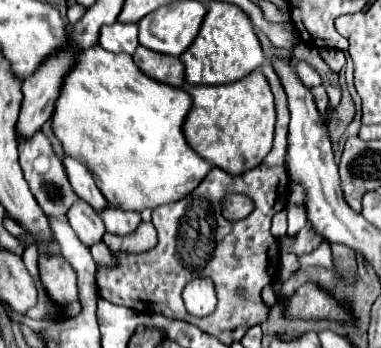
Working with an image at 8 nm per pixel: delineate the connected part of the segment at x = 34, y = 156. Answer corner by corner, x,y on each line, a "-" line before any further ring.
40,132
40,134
34,134
32,140
20,140
18,150
20,150
20,166
22,166
22,172
24,172
24,178
30,186
30,192
34,194
38,206
42,208
42,212
48,218
58,218
58,220
66,222
66,210
74,202
78,202
78,196
76,196
76,192
72,190
72,186
66,178
64,164
56,158
50,140

